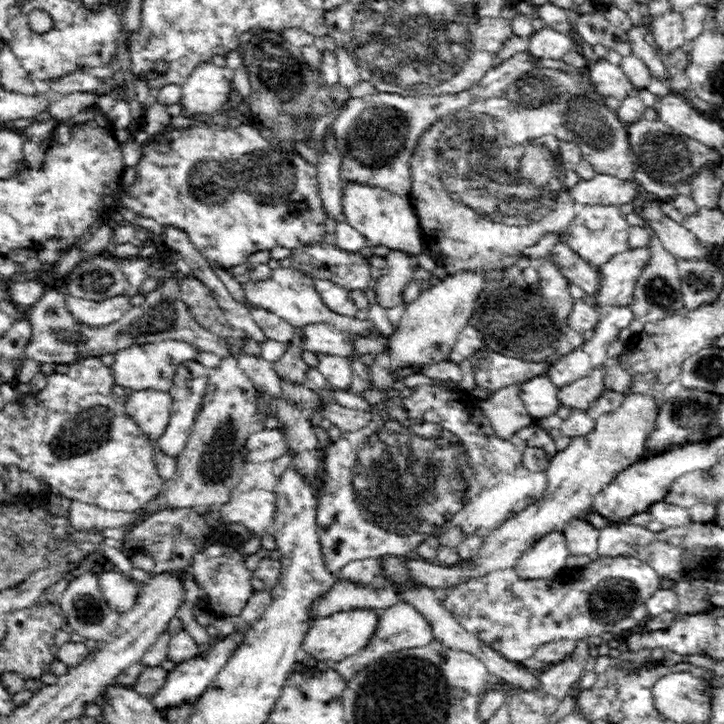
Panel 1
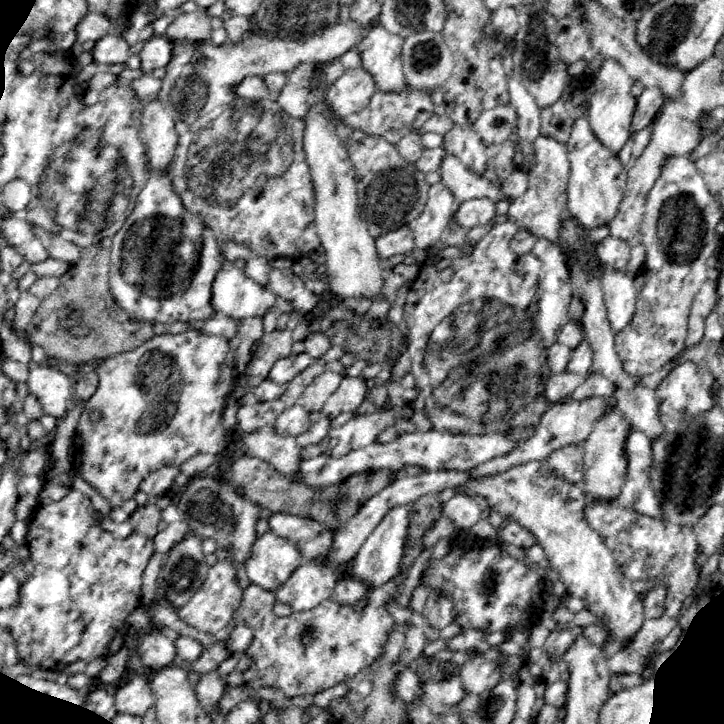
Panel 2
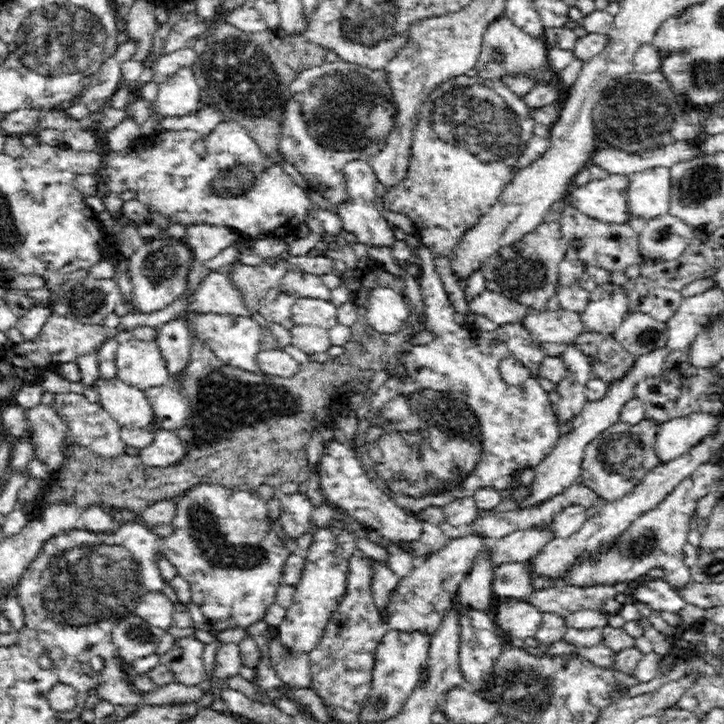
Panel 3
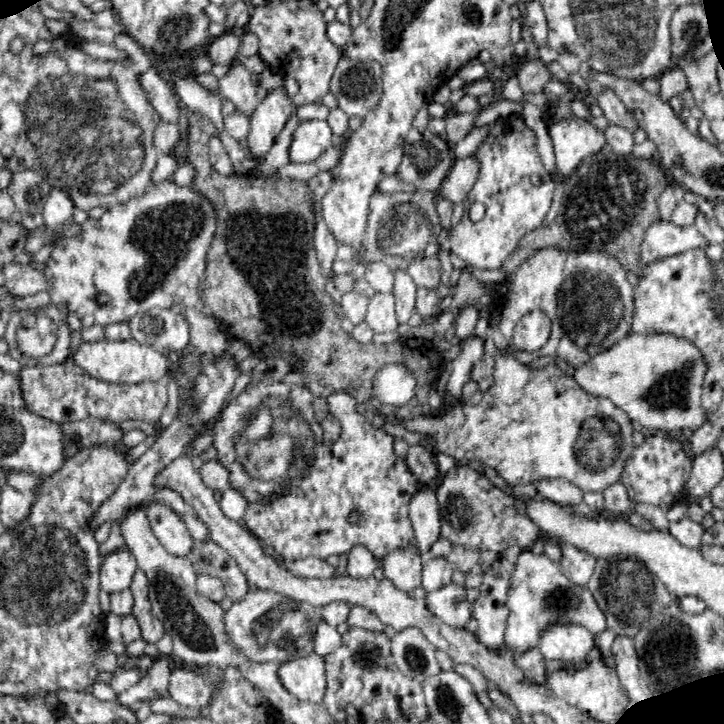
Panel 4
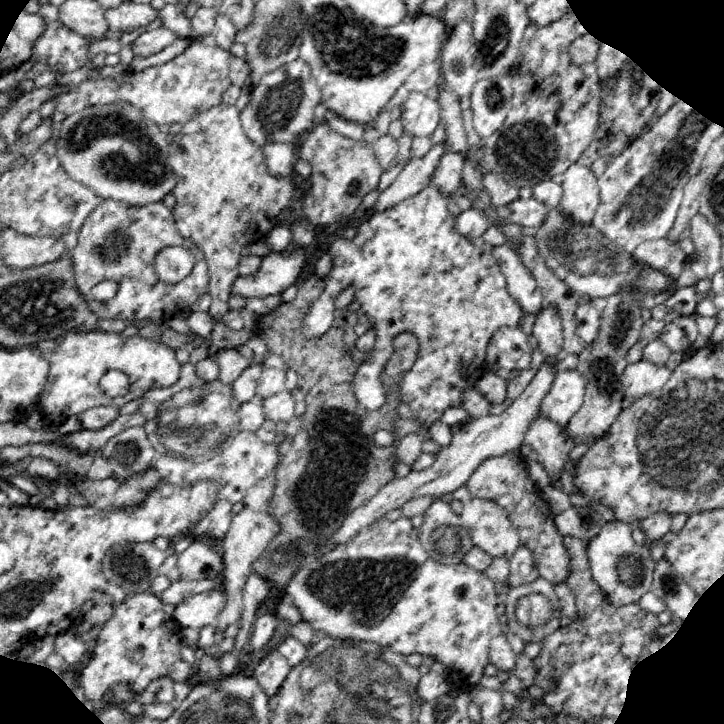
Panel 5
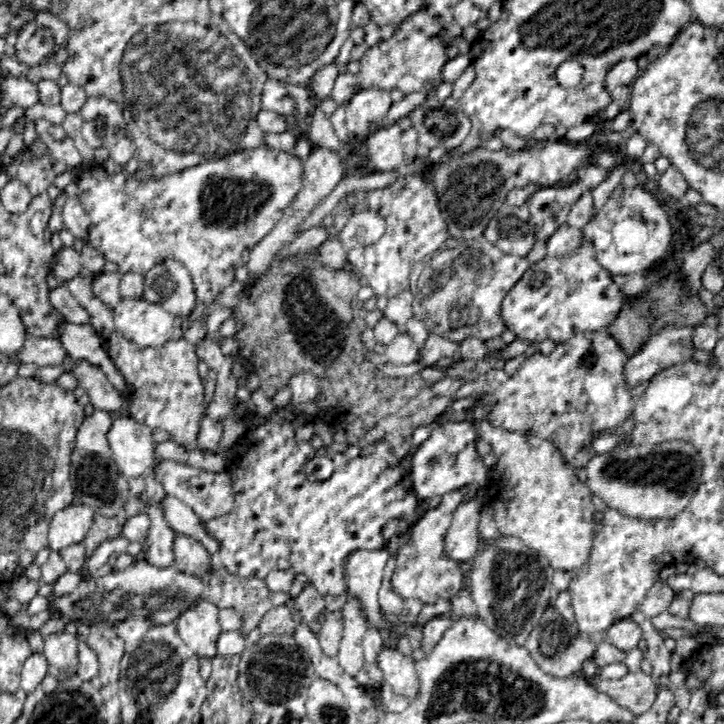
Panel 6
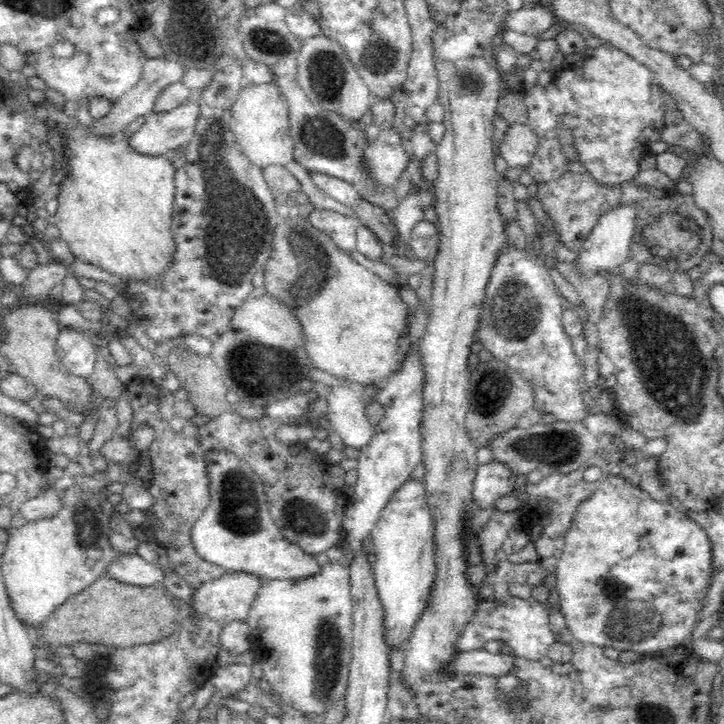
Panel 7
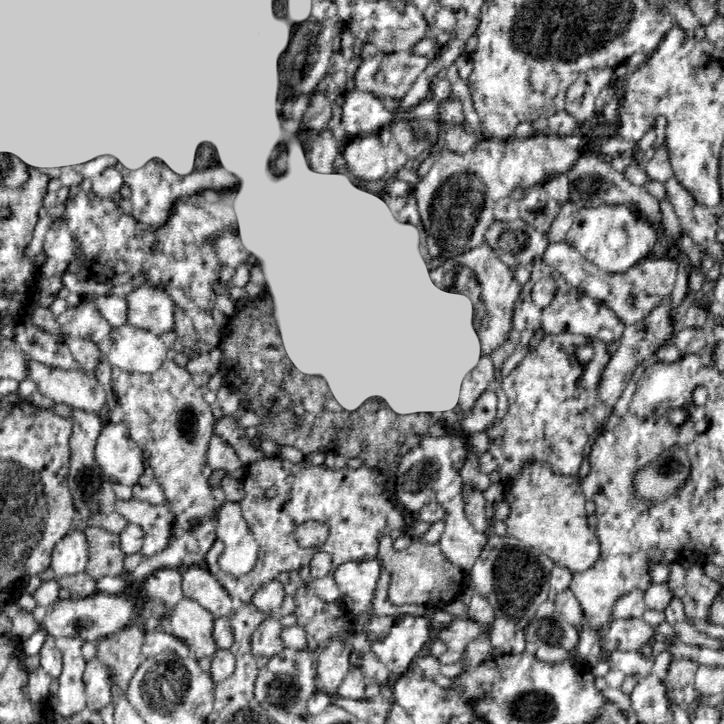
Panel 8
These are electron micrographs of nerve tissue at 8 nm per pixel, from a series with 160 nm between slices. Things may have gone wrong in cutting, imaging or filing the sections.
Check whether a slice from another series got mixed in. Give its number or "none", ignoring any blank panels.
7

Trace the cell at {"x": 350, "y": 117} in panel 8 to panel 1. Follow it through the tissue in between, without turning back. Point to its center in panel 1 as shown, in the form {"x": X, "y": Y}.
{"x": 151, "y": 409}

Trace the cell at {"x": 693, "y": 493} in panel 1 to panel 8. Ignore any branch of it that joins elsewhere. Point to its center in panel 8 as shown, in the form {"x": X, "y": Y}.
{"x": 189, "y": 622}

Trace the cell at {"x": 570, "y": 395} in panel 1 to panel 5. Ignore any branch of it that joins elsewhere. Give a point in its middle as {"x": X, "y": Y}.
{"x": 419, "y": 115}

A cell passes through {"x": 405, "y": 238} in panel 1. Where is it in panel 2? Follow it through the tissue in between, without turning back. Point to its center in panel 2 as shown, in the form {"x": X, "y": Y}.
{"x": 235, "y": 295}

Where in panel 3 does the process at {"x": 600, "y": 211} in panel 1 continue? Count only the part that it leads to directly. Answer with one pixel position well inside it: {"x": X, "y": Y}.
{"x": 605, "y": 198}

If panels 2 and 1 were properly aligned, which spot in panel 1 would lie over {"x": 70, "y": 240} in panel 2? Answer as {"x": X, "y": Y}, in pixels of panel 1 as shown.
{"x": 353, "y": 46}

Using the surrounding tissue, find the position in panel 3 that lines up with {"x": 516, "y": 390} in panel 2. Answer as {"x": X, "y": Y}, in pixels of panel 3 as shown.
{"x": 415, "y": 487}

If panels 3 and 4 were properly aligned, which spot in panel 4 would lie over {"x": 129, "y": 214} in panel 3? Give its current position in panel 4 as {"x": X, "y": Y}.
{"x": 452, "y": 113}

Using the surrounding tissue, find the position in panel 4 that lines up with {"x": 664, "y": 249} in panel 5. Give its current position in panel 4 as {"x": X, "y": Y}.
{"x": 197, "y": 685}

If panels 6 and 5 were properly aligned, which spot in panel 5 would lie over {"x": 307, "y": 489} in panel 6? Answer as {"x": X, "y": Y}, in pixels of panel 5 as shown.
{"x": 415, "y": 299}

